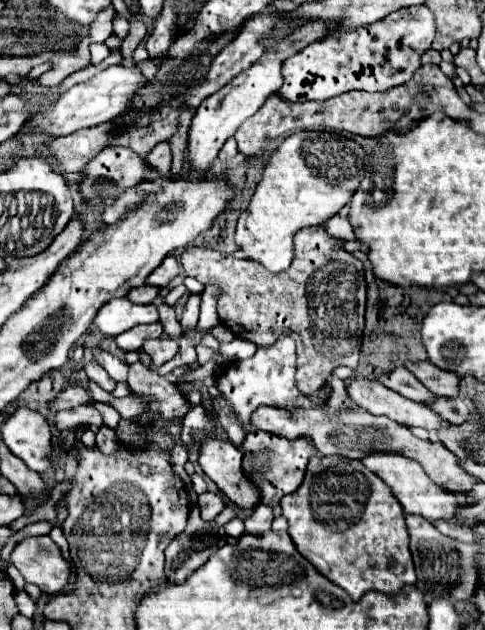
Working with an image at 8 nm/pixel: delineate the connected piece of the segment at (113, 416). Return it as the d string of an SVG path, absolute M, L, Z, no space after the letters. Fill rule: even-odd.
M95 402L95 408L103 414L103 420L105 420L105 426L109 426L109 428L117 428L117 424L119 424L119 420L121 420L121 416L119 416L119 412L113 408L113 406L109 406L109 404L99 404L99 402Z

